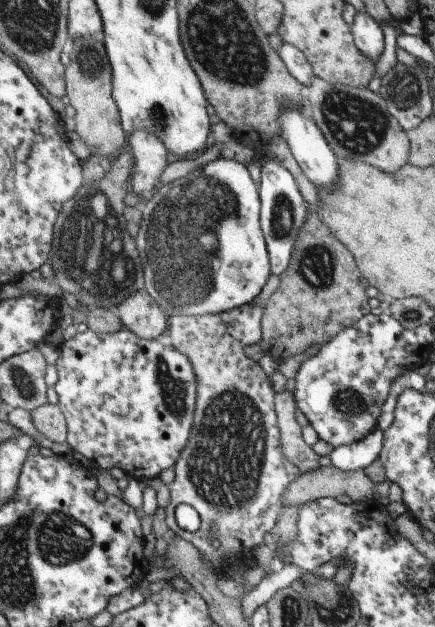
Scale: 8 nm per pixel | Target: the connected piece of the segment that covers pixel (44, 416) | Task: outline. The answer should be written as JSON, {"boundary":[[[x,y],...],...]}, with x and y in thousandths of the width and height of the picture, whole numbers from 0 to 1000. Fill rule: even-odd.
{"boundary":[[[108,643],[69,657],[78,681],[87,689],[122,705],[145,707],[156,702],[156,676],[149,659],[136,644]]]}

